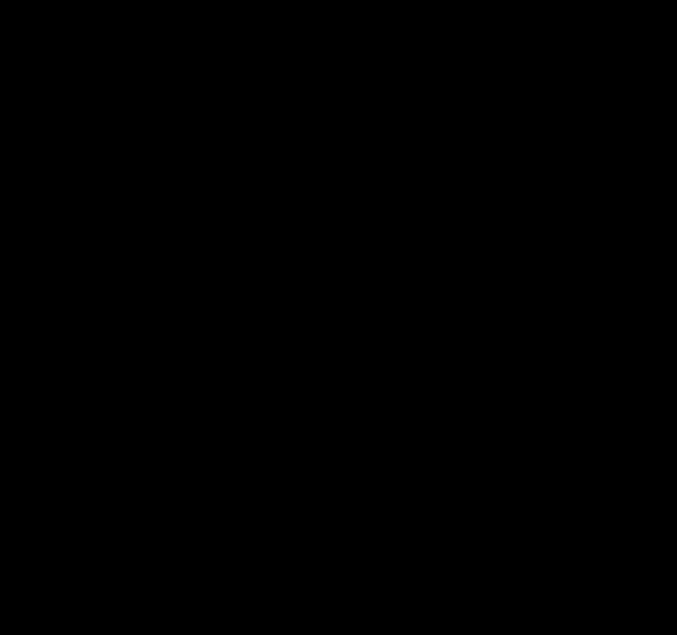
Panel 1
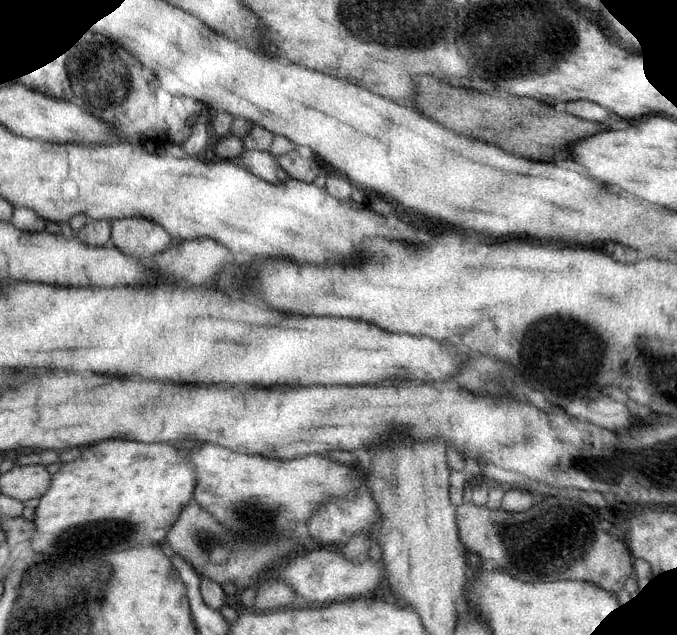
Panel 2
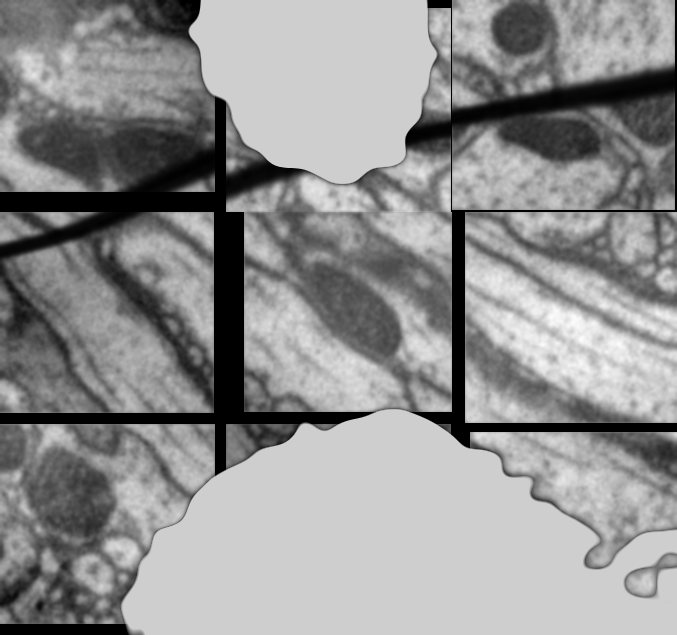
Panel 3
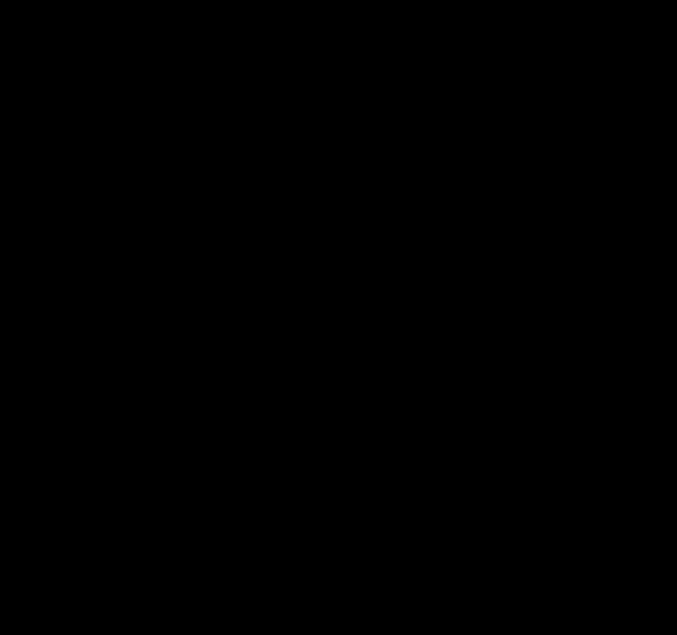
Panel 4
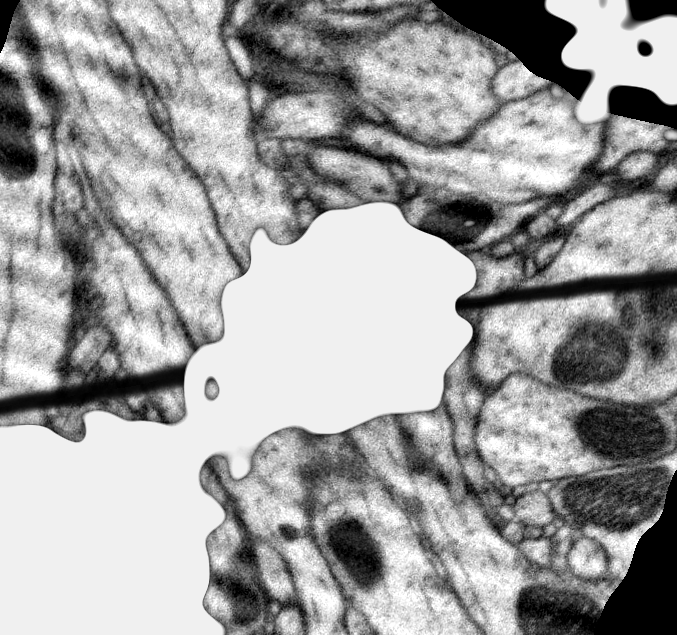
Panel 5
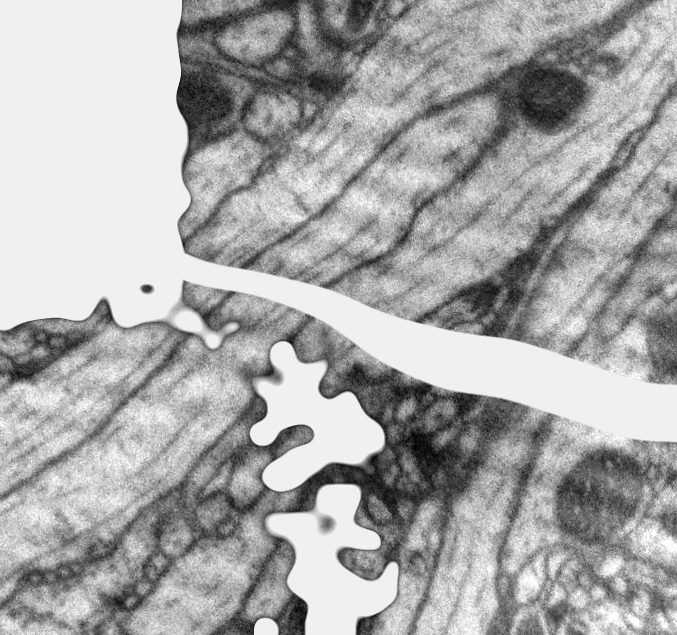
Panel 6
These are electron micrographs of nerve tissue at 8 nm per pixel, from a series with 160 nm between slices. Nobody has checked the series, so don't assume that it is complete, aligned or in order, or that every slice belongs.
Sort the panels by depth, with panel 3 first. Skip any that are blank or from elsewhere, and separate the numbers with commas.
3, 2, 6, 5

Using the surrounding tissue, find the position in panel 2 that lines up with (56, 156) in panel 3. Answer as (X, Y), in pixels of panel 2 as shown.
(582, 343)

